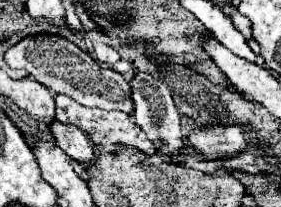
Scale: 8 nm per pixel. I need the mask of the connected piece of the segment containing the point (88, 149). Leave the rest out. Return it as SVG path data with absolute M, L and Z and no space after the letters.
M55 121L55 123L51 123L51 133L53 133L57 145L71 159L83 163L85 167L91 167L95 163L95 149L83 131L79 131L77 127L63 125L63 123Z

